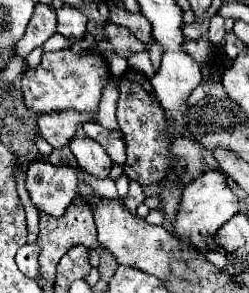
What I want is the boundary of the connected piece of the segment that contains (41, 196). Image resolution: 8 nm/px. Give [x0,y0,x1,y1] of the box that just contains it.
[25,160,117,216]

